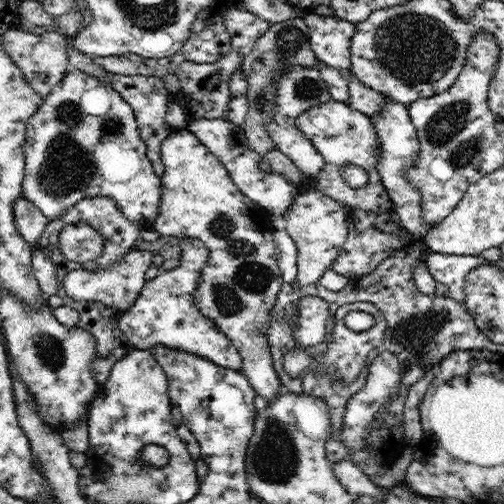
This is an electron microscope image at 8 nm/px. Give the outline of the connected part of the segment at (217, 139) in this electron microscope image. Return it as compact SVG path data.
M224 117L206 119L198 118L187 124L188 130L192 131L200 139L208 150L220 159L220 162L230 173L233 183L246 195L250 201L254 201L271 214L281 214L290 208L298 194L294 183L290 183L286 177L276 174L274 171L264 172L260 169L260 153L254 151L248 144L246 133L240 125L236 125Z

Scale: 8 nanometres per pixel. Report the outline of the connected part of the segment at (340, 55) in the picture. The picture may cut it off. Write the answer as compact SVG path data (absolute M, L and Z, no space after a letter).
M314 13L305 14L303 19L317 60L332 68L350 69L350 41L355 33L355 24L340 17Z

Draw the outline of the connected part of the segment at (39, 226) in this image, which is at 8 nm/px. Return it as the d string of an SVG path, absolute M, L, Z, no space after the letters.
M24 196L14 201L13 217L16 230L32 245L32 248L36 248L37 240L50 220Z

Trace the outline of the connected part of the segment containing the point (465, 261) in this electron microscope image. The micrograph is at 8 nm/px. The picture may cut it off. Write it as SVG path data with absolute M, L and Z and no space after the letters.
M431 251L426 258L426 265L436 282L446 284L450 296L461 306L467 306L467 279L469 272L486 260L480 256L442 254Z

